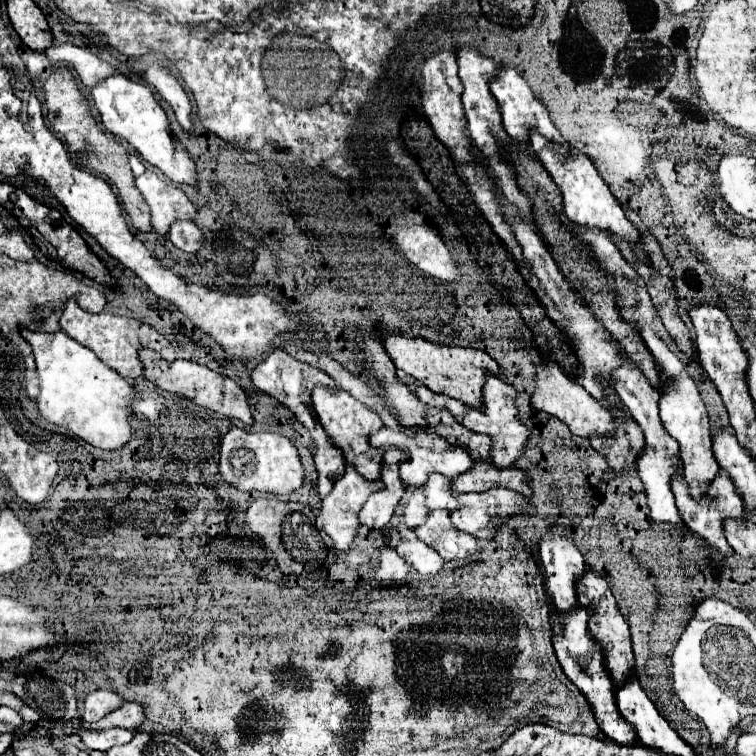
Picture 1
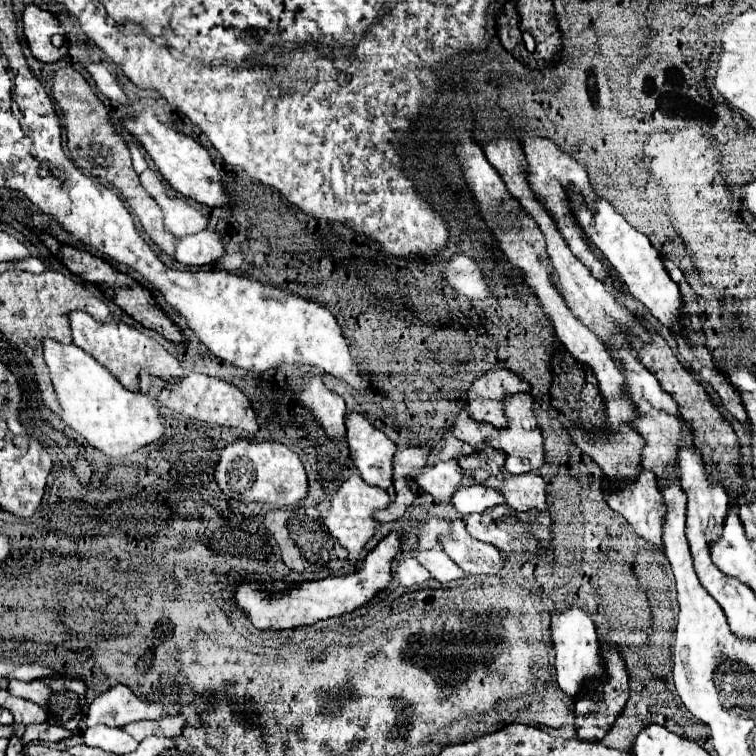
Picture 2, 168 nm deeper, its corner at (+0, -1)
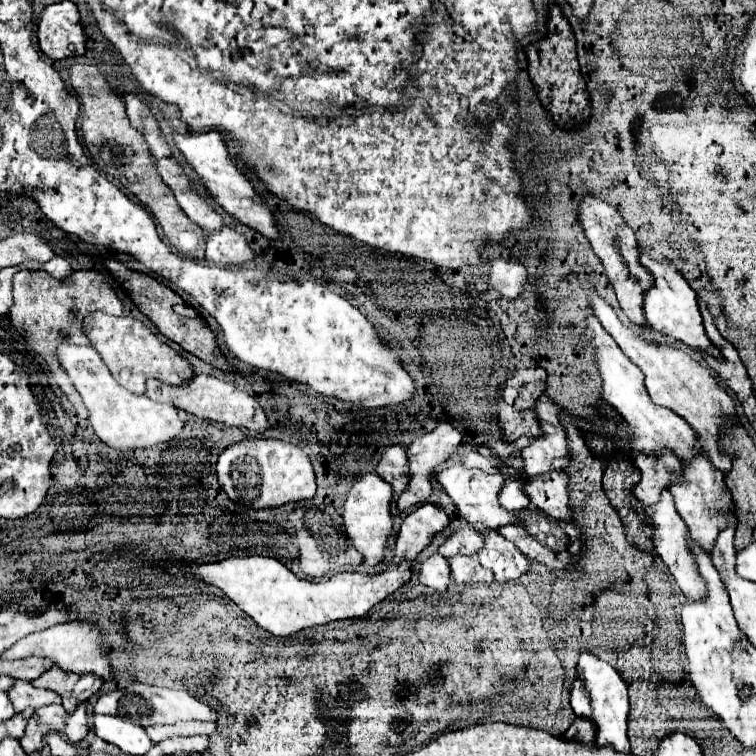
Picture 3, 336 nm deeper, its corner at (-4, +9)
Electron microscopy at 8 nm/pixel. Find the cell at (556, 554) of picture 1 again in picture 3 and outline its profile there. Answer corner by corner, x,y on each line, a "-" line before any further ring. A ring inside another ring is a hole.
581,653
579,665
577,665
577,679
571,691
571,707
577,717
585,717
597,725
597,741
595,741
597,747
613,745
613,749
617,749
619,753
629,753
627,683
609,663
603,663
591,653

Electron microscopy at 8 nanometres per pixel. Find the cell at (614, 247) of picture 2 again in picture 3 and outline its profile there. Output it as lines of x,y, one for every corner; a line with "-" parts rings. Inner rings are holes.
641,249
641,265
645,265
655,279
655,287
645,293
647,323
655,331
659,331
661,335
667,335
675,341
681,341
695,351
707,351
713,357
721,357
721,351
709,341
709,337
705,333
703,317
699,311
699,303
697,303
697,293
689,287
689,283
681,277
681,273
677,269
673,269
669,263
661,263
661,261
651,259
647,255
647,249

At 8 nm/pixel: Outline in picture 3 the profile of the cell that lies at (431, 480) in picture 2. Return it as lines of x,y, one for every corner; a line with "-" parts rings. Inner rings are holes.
461,463
457,465
451,465
447,469
443,469
439,475
437,475
437,481
439,485
447,491
447,495
453,499
457,511
461,513
461,517
473,525
475,531
479,533
485,533
485,531
497,531
499,527
503,525
511,525
511,523
519,523
517,515
515,513
509,513
507,509
501,507
499,503
499,491
503,487
503,475
497,473
497,475
487,475
479,469
467,469
463,467

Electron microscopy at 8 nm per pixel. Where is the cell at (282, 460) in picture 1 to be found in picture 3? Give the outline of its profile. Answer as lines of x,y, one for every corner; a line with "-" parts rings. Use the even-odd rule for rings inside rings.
243,439
229,445
217,461
221,489
231,501
251,501
253,509
281,507
293,501
305,501
315,495
315,473
301,447
279,439

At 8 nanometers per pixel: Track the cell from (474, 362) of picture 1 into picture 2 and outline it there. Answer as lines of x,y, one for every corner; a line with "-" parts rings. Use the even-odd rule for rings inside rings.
493,367
491,371
485,371
481,377
477,377
471,383
461,403
469,411
471,419
487,421
493,427
501,429
507,427
501,399
507,393
521,393
529,389
531,387
525,381
521,381
517,375
513,375
509,369

